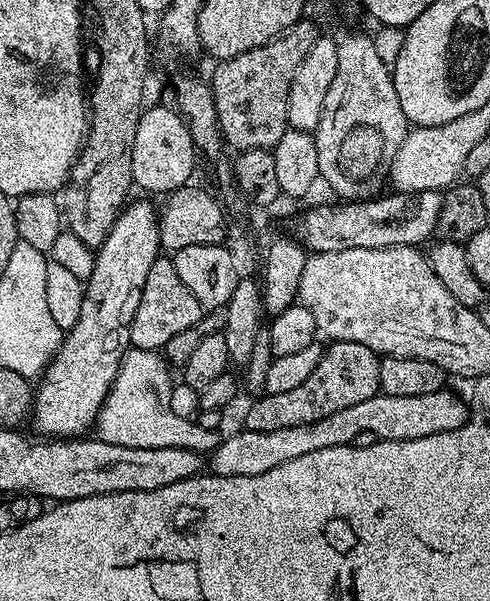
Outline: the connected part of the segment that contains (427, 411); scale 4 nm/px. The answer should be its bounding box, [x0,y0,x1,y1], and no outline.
[210,389,468,477]

